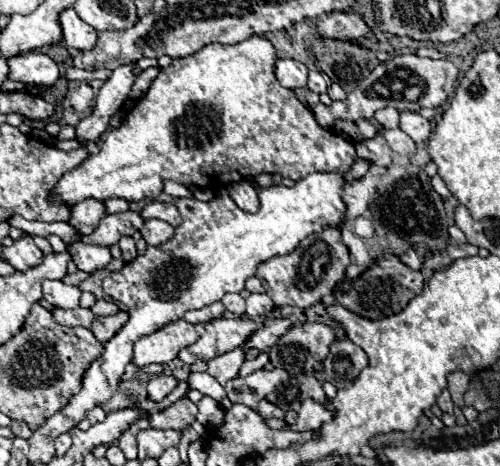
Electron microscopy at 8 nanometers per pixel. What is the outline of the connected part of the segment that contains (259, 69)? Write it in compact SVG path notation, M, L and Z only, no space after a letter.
M252 34L238 44L208 44L192 56L176 58L168 68L160 68L150 90L138 100L136 108L130 110L124 124L106 134L100 152L96 156L92 154L60 178L56 196L70 206L84 198L126 198L128 202L138 202L158 198L164 180L216 190L216 186L248 180L262 172L280 174L282 178L292 180L302 180L312 172L348 174L358 160L354 142L334 128L322 128L312 110L298 100L294 90L278 84L274 64L276 48L260 34Z

